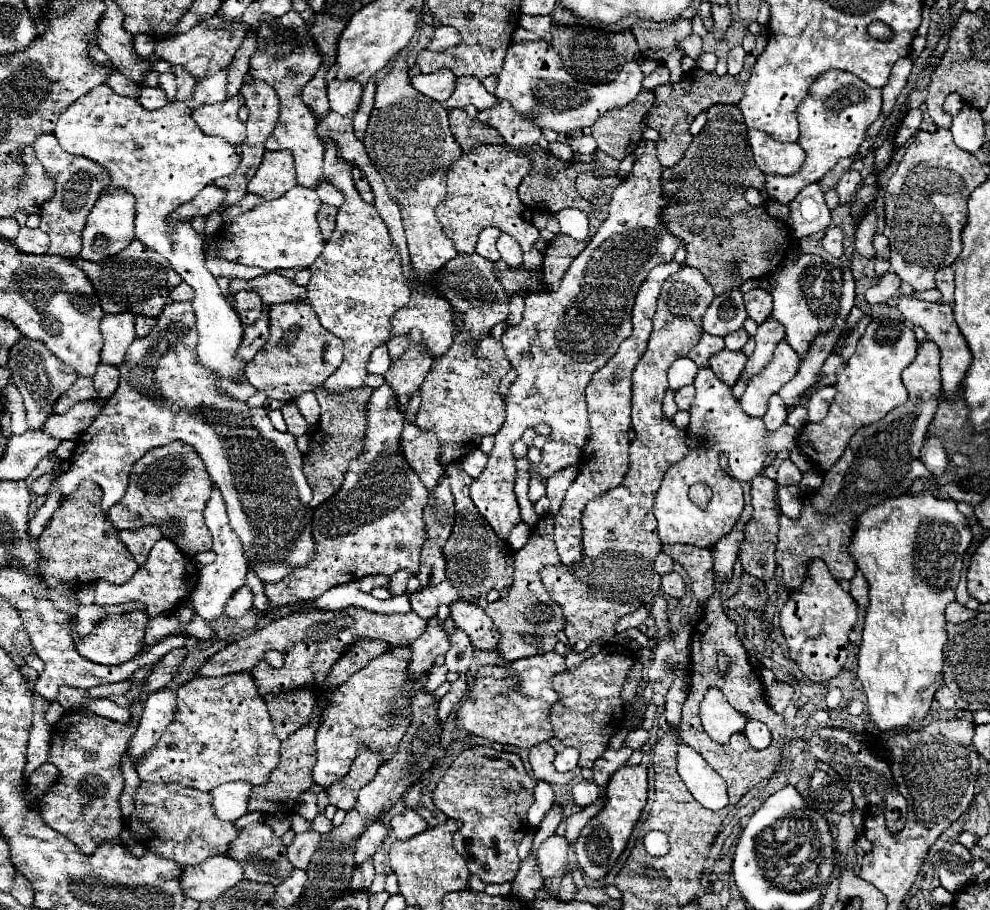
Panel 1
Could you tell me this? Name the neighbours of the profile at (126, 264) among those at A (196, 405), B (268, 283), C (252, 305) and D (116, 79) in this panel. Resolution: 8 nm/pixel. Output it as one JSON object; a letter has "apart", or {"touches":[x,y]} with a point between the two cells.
{"A":{"touches":[162,310]},"B":"apart","C":"apart","D":"apart"}

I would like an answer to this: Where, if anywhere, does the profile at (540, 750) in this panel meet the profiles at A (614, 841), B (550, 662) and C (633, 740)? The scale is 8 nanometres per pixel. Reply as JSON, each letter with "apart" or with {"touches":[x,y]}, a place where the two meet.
{"A":"apart","B":{"touches":[538,743]},"C":"apart"}

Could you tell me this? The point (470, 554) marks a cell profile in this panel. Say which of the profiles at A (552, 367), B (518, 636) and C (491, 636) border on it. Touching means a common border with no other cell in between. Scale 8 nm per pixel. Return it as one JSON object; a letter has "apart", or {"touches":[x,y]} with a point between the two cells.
{"A":{"touches":[478,509]},"B":{"touches":[513,571]},"C":{"touches":[468,601]}}

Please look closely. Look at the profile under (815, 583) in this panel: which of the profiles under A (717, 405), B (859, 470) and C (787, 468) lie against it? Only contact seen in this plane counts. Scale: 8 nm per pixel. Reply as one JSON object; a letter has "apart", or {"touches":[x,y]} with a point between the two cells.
{"A":"apart","B":{"touches":[809,572]},"C":"apart"}

